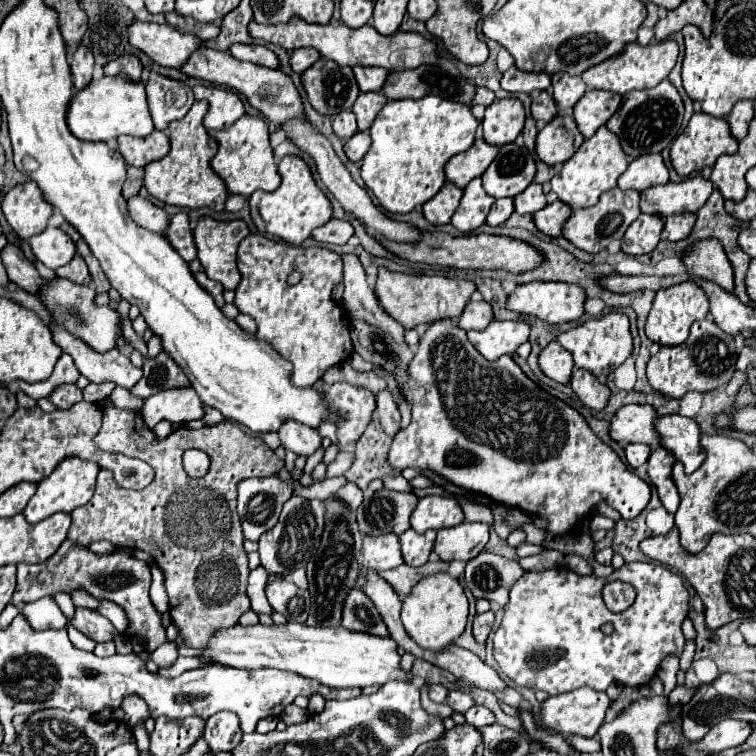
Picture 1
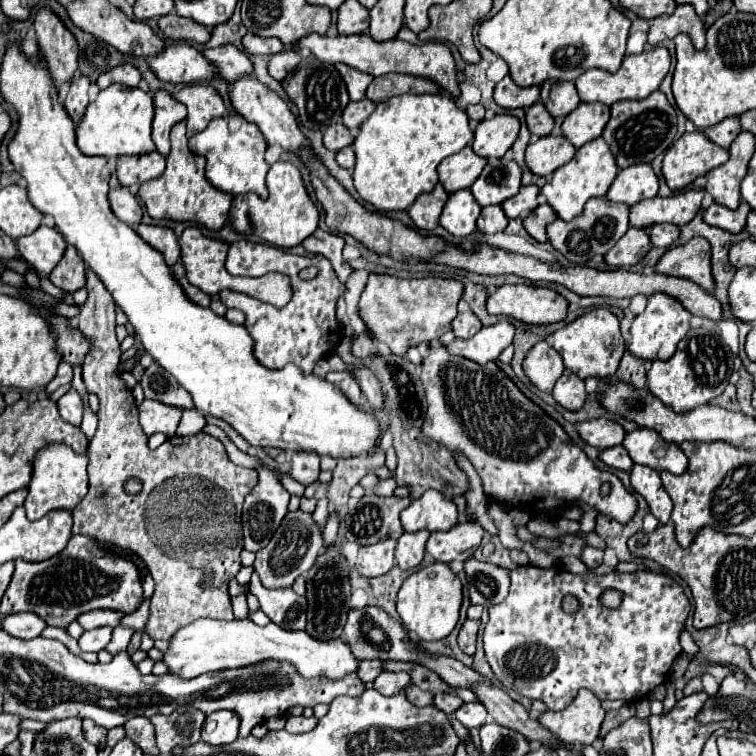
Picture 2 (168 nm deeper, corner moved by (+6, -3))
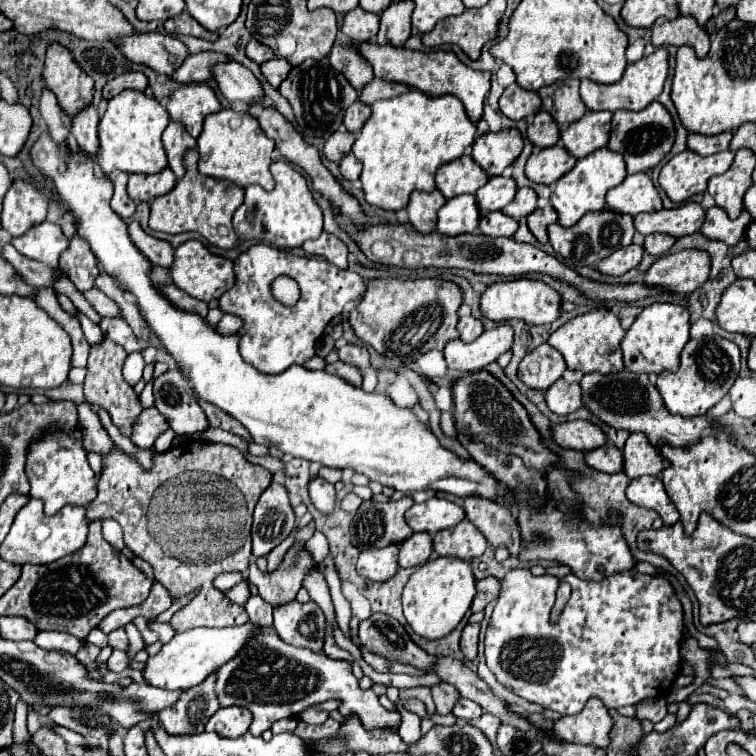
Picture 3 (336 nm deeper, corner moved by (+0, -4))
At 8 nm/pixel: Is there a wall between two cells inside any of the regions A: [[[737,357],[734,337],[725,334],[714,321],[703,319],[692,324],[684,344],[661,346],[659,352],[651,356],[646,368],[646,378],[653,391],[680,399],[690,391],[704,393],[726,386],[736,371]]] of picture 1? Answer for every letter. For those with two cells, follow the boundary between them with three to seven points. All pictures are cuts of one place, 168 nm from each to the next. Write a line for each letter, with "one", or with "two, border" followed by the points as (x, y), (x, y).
A: one

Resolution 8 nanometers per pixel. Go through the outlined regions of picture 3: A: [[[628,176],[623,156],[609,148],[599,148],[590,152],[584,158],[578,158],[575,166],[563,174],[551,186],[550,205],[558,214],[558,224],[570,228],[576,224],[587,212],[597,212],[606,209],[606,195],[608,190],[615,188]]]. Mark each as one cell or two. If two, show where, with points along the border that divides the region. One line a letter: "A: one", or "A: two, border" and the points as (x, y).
A: one

